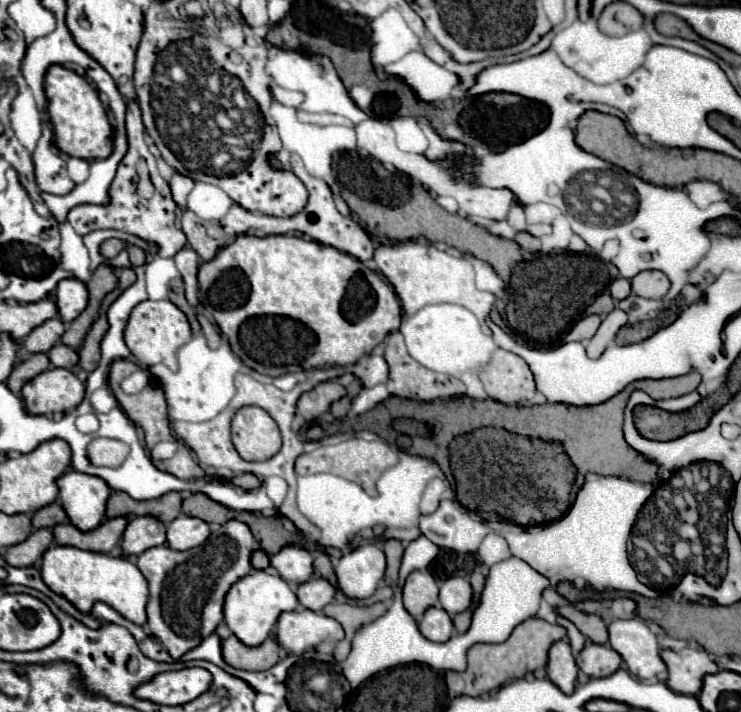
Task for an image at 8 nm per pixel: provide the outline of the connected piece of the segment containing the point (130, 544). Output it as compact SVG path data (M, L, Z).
M151 515L145 517L131 517L127 529L123 533L121 543L121 557L135 559L149 547L157 547L165 543L165 525Z

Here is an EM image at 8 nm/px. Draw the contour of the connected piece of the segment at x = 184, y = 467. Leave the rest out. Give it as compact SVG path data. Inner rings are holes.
M179 443L175 455L167 461L161 461L161 469L179 477L179 479L195 479L195 477L203 477L205 471L195 463L195 459L189 453L189 447Z

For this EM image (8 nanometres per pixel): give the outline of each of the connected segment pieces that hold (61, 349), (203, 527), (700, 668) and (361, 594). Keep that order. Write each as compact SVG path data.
M57 343L49 353L47 353L49 361L53 367L63 367L63 369L73 369L79 361L79 355L75 349L65 347L63 343Z
M179 515L167 525L167 545L175 551L199 547L209 537L209 525L197 517Z
M681 649L661 651L661 659L667 665L669 677L667 687L681 695L699 695L703 677L717 673L719 667L713 663L705 649Z
M367 541L343 555L335 567L339 589L349 599L365 599L375 593L385 573L385 553Z

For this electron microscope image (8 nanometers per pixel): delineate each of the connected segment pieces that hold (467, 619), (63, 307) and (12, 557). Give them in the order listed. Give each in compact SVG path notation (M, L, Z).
M465 609L463 613L457 613L453 617L453 625L455 625L455 631L457 633L463 633L465 629L469 629L471 625L471 615L473 615L473 609Z
M63 279L57 283L57 315L61 321L73 321L85 309L89 301L89 293L85 291L85 283L79 279Z
M49 529L33 531L23 543L17 543L7 549L3 559L13 567L31 567L53 543L53 533Z

